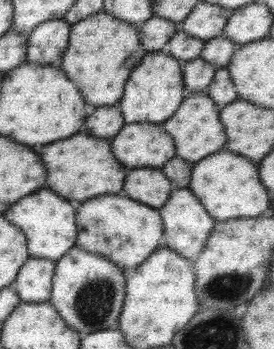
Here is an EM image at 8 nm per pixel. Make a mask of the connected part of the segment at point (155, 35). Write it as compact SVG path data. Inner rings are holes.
M153 16L140 24L139 29L142 47L147 52L161 52L175 33L181 30L181 25Z

